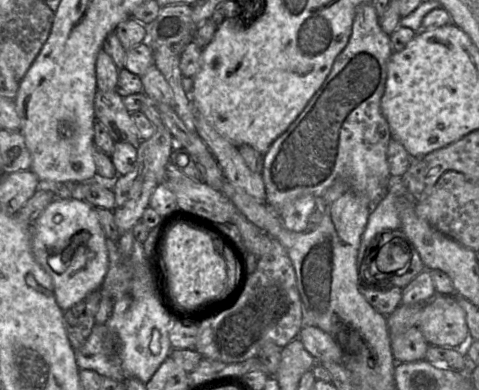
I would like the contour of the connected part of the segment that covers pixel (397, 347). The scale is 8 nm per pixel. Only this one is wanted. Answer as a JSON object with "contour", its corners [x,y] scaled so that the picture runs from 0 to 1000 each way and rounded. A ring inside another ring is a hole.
{"contour":[[[862,838],[816,872],[818,908],[827,931],[887,923],[896,887],[873,838]]]}

